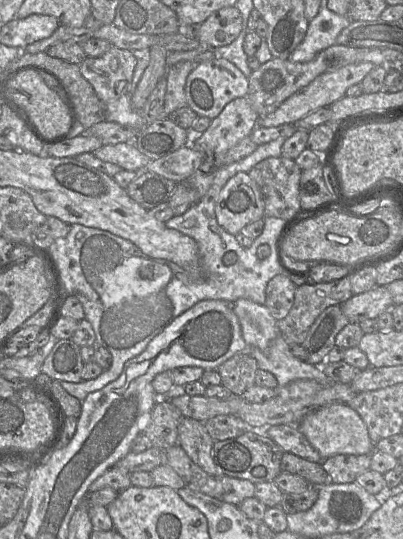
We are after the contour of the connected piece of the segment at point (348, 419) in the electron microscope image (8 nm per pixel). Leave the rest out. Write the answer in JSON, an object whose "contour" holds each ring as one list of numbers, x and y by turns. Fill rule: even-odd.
{"contour":[[331,404,310,412,303,417,297,427,318,451,322,460,337,454,370,454,375,448,375,444,369,438,365,423,347,404]]}

